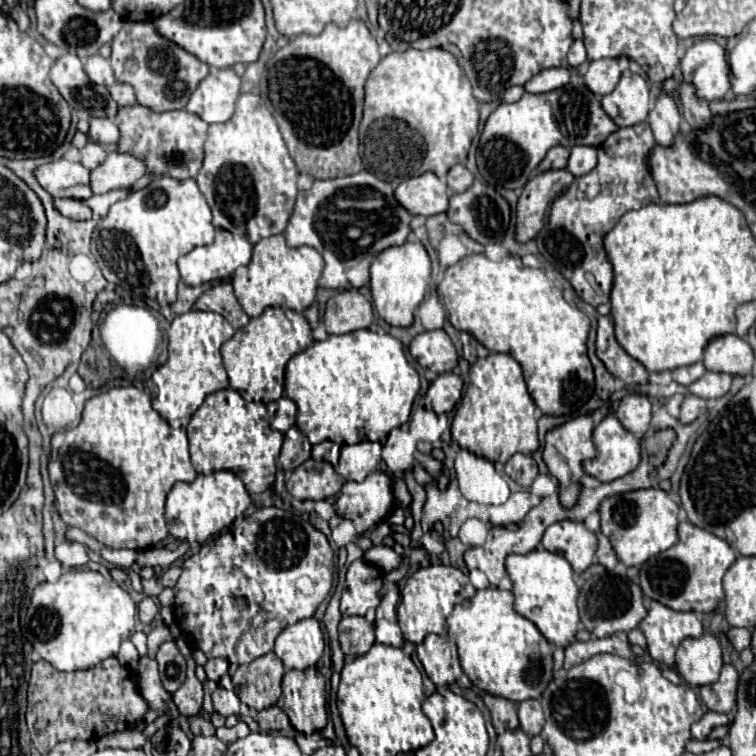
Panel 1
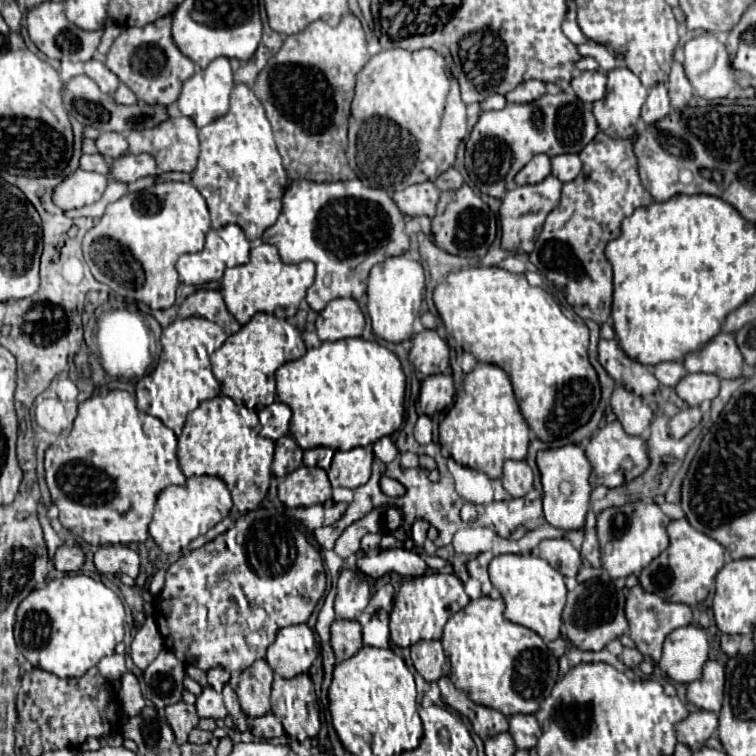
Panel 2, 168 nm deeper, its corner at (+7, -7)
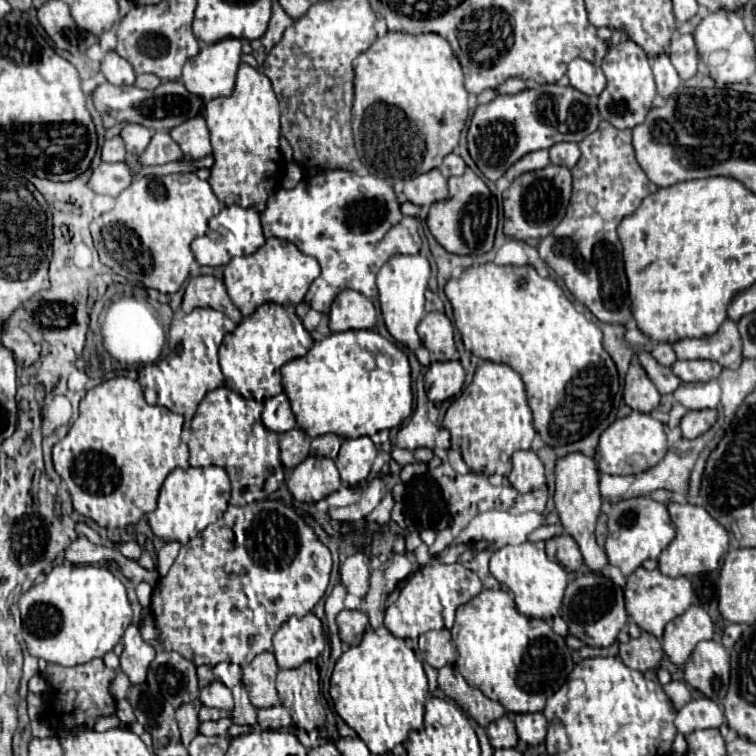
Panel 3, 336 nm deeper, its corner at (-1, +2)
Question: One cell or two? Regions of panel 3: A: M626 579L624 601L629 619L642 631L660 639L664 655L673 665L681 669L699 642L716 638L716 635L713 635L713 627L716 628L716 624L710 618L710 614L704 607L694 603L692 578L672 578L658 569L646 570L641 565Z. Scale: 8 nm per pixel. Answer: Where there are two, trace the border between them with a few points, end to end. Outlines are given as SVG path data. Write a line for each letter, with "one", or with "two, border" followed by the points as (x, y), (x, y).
A: two, border (693, 604), (676, 615), (664, 627), (660, 639)

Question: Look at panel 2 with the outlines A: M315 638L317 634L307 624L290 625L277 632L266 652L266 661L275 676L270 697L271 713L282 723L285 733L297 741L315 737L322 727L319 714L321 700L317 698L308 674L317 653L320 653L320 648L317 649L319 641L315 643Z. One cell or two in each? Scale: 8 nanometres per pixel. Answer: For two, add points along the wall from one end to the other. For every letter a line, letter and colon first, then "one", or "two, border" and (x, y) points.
A: two, border (307, 673), (299, 673), (290, 678), (274, 674)

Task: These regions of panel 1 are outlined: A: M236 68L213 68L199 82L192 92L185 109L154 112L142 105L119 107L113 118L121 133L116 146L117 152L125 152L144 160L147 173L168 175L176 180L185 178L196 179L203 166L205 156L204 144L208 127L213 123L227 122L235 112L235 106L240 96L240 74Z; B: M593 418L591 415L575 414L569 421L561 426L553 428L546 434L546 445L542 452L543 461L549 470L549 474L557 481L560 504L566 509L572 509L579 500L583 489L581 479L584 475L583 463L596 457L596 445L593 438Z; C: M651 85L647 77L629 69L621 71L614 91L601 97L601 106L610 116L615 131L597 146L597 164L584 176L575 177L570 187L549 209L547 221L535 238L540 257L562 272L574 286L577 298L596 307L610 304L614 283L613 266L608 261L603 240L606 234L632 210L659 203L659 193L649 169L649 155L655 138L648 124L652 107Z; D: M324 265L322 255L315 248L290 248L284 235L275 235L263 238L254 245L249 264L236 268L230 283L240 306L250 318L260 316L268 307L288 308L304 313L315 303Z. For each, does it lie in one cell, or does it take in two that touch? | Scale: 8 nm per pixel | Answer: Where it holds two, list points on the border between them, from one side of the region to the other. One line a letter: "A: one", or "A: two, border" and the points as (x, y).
A: two, border (185, 109), (199, 115), (209, 124)
B: one
C: two, border (646, 121), (631, 125), (616, 128)
D: one

